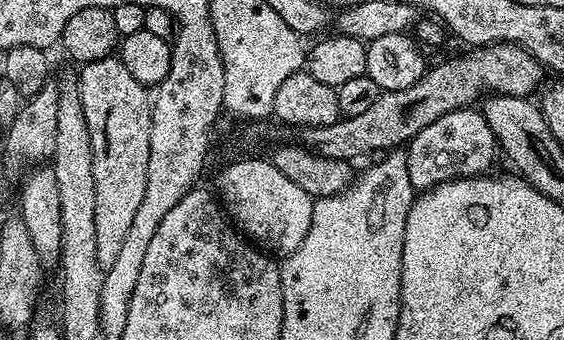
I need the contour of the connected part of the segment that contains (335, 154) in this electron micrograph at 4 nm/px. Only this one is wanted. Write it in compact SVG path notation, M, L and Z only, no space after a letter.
M516 42L478 46L465 53L469 54L462 58L449 58L438 66L430 65L425 75L411 84L411 88L380 91L377 99L364 112L359 112L359 116L342 116L335 124L327 124L323 128L302 129L300 145L344 162L373 154L376 150L388 152L404 147L420 130L427 128L427 124L439 120L439 116L472 107L482 96L502 94L529 98L533 93L536 95L546 81L545 67Z

